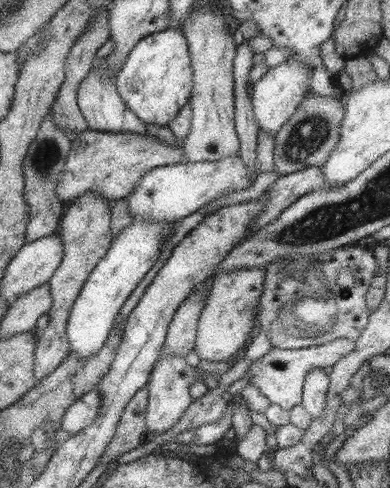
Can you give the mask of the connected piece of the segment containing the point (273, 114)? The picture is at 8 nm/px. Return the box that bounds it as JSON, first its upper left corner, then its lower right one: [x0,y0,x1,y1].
[250,61,310,136]

